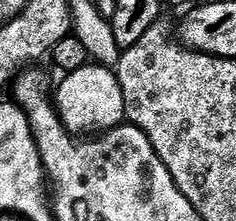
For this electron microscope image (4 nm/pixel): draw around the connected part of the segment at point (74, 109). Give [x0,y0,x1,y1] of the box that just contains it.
[53,65,127,136]

